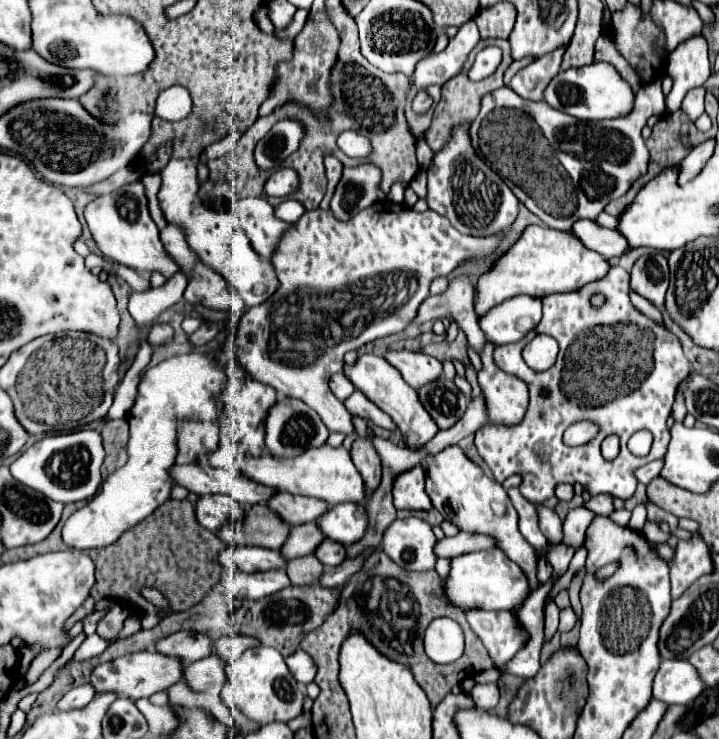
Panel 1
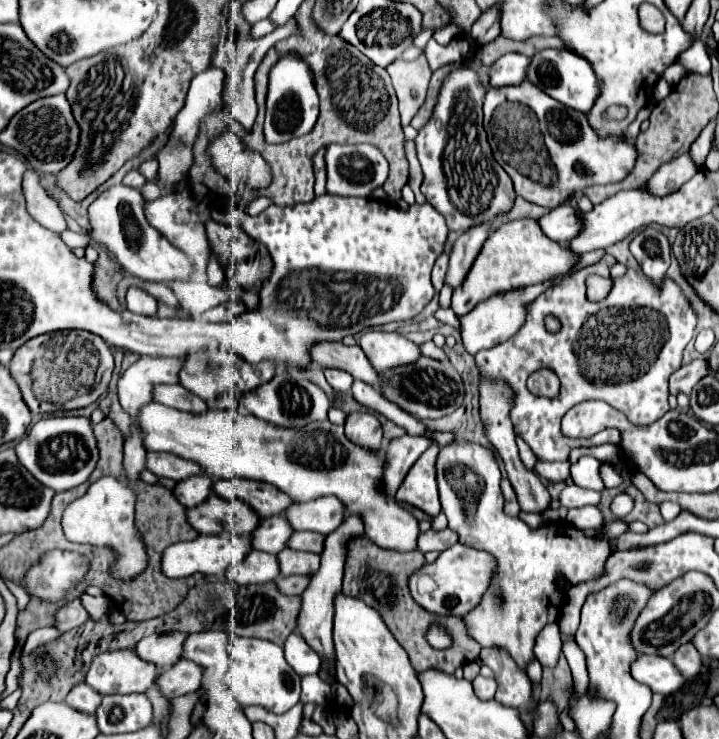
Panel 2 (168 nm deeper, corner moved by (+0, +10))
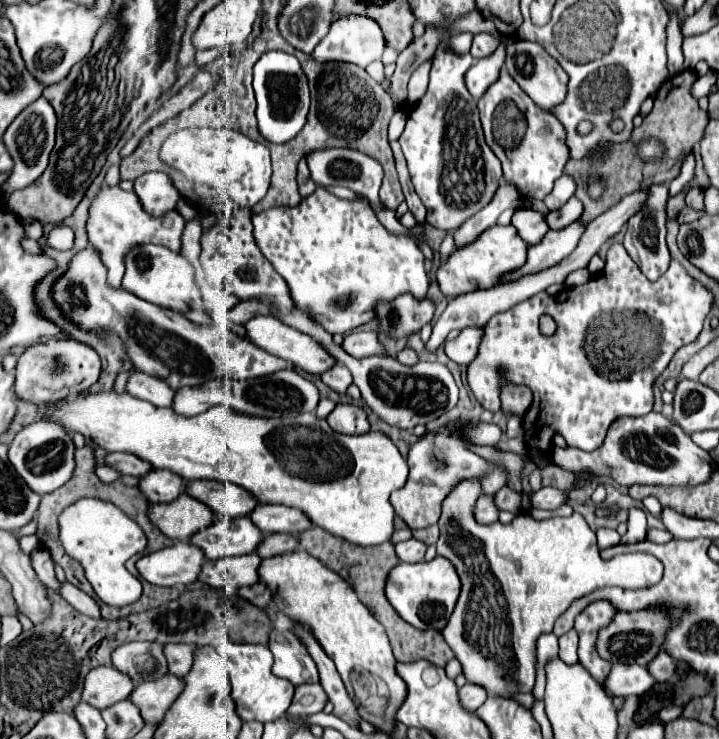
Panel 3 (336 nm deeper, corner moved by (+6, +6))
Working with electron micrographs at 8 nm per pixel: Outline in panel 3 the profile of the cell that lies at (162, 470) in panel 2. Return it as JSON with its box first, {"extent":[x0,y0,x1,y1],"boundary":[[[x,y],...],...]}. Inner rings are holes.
{"extent":[106,452,152,476],"boundary":[[[118,452],[118,454],[106,454],[106,464],[112,466],[116,472],[120,474],[130,474],[130,476],[144,476],[146,472],[152,470],[152,466],[132,454],[126,454],[126,452]]]}

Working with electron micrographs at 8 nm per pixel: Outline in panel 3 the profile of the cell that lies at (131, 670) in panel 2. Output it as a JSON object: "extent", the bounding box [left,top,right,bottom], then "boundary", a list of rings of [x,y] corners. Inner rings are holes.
{"extent":[82,666,134,710],"boundary":[[[112,666],[94,668],[86,678],[82,700],[98,710],[104,710],[118,700],[126,700],[134,690],[134,682],[128,676],[122,676]]]}

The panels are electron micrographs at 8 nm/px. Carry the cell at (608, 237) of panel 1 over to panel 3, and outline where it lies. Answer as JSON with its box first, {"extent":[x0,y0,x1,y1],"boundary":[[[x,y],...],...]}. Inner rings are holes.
{"extent":[512,208,550,244],"boundary":[[[530,208],[516,210],[512,216],[512,226],[516,228],[518,236],[526,240],[526,244],[538,244],[542,236],[550,230],[546,218],[540,212],[534,212]]]}

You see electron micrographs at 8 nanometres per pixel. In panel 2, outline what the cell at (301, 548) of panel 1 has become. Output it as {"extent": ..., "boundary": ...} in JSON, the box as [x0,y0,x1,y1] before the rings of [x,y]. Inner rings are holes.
{"extent":[252,516,294,554],"boundary":[[[270,516],[260,522],[260,528],[252,534],[252,544],[256,544],[254,550],[262,550],[268,554],[278,554],[288,546],[290,536],[294,534],[294,528],[286,520],[286,516]]]}

